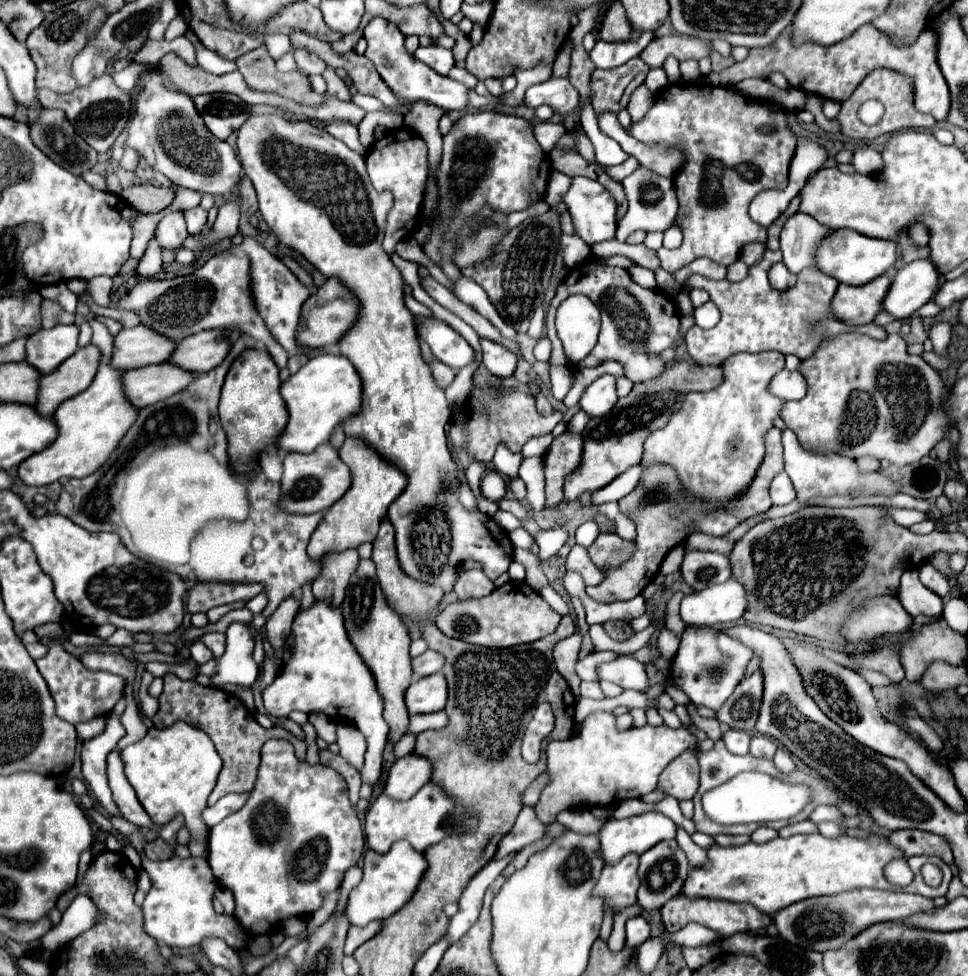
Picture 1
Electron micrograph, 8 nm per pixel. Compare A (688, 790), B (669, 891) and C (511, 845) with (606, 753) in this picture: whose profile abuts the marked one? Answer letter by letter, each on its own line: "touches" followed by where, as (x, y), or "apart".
A: touches (671, 762)
B: apart
C: touches (537, 816)

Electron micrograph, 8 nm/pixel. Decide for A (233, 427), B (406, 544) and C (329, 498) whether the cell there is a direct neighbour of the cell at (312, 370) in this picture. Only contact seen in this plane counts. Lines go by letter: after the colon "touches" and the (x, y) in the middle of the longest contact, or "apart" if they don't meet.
A: touches (287, 411)
B: touches (359, 379)
C: touches (306, 452)

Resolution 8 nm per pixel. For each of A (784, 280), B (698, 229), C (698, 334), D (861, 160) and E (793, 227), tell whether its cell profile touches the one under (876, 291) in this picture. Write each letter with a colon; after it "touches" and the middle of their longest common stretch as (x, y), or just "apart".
A: apart
B: apart
C: touches (843, 320)
D: apart
E: apart

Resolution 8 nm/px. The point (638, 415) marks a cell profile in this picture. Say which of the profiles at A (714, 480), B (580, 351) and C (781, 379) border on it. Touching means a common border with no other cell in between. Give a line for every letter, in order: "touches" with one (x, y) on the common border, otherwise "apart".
A: touches (659, 428)
B: apart
C: apart

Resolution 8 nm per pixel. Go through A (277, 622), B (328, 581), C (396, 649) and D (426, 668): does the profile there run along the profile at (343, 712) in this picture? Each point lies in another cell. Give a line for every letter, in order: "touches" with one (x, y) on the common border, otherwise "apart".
A: touches (293, 620)
B: touches (328, 602)
C: touches (369, 669)
D: apart

